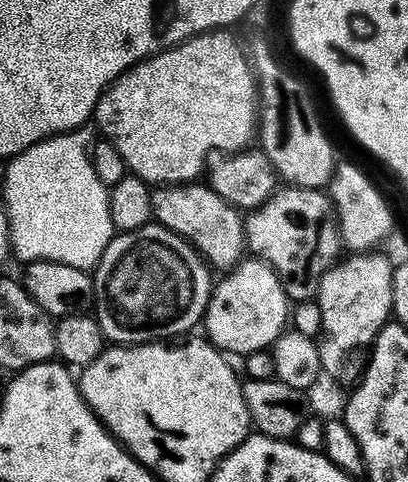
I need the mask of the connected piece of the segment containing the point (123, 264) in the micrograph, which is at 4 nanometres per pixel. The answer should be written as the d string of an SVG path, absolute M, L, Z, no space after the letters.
M151 221L145 223L140 229L135 231L123 231L115 234L114 238L104 249L104 253L100 257L97 267L93 268L92 278L94 280L94 303L96 304L97 321L103 329L108 329L108 339L114 345L133 345L136 343L153 343L155 341L165 340L167 337L182 337L190 331L194 326L203 322L206 314L206 307L210 303L210 293L212 290L212 274L211 268L208 266L205 259L199 251L192 246L184 237L180 237L172 229L165 227L163 223Z

